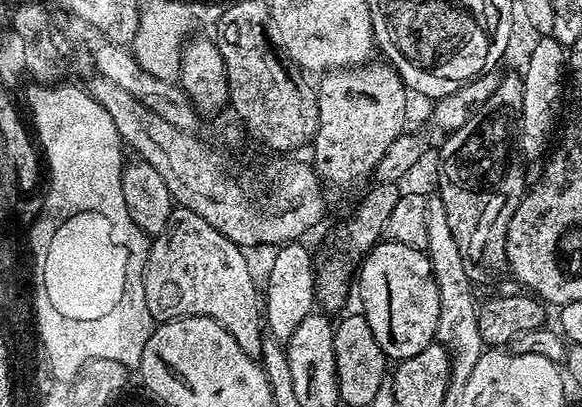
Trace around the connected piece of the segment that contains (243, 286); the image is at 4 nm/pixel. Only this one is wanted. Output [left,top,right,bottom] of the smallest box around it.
[143,209,262,360]

